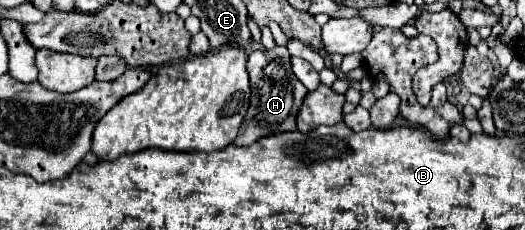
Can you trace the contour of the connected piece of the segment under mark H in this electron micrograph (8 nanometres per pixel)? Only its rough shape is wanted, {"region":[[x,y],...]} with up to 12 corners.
{"region":[[284,46],[248,56],[236,146],[292,132],[308,90]]}

